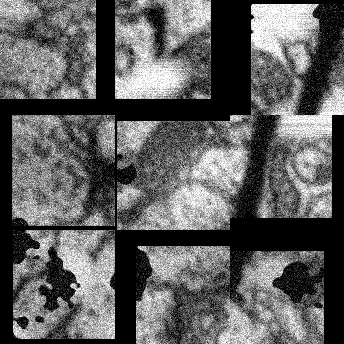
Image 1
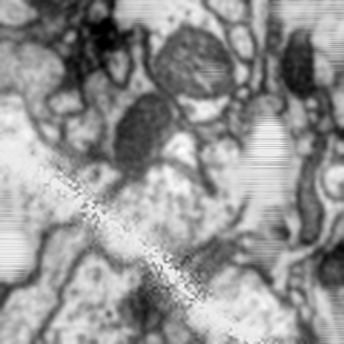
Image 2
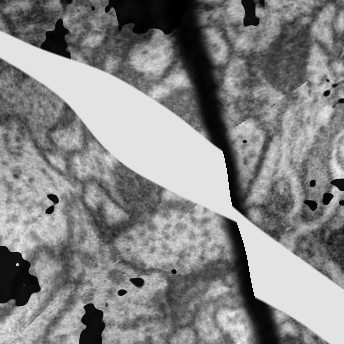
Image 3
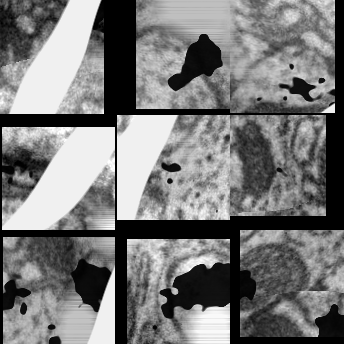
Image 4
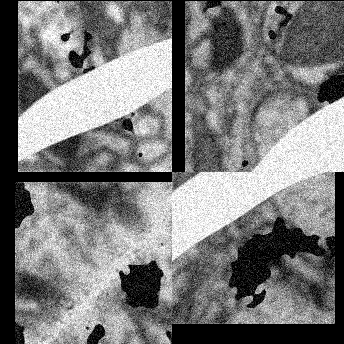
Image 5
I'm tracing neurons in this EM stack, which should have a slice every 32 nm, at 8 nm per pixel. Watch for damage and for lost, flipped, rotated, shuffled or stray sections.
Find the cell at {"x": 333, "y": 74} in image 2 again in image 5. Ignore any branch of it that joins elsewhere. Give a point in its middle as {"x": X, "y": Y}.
{"x": 202, "y": 52}

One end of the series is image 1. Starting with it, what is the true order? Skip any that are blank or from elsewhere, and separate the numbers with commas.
1, 2, 3, 4, 5

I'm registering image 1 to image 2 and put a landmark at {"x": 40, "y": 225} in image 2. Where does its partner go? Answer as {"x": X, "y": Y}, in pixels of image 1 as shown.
{"x": 55, "y": 221}

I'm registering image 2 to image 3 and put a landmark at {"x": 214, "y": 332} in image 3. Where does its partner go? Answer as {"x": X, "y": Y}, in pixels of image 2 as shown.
{"x": 183, "y": 333}

